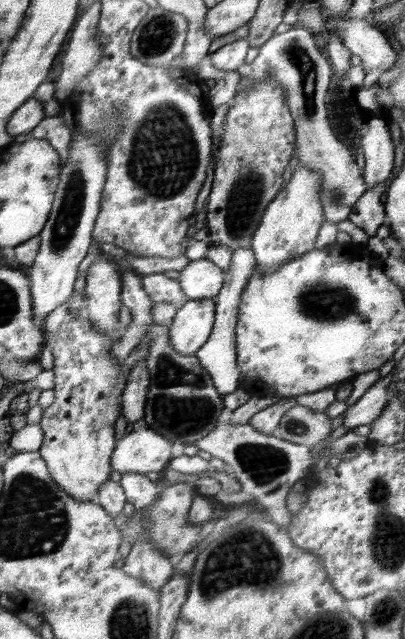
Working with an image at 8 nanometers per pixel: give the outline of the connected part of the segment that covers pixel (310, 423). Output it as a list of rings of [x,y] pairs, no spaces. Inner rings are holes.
[[[295,404],[289,412],[285,412],[273,435],[310,447],[321,443],[333,433],[330,418],[323,412],[315,412],[308,407]]]

